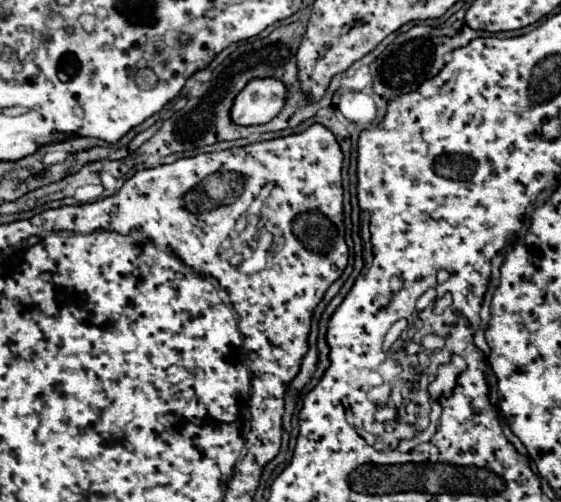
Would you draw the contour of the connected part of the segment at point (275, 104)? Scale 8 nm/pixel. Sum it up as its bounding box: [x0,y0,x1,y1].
[230,77,288,127]

